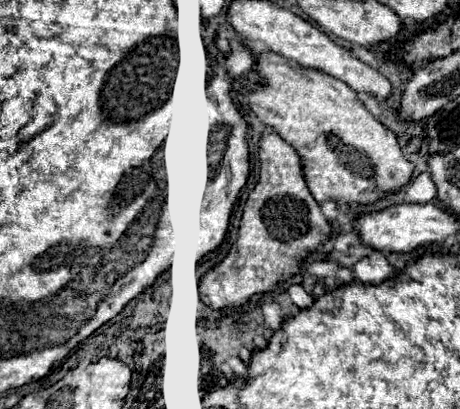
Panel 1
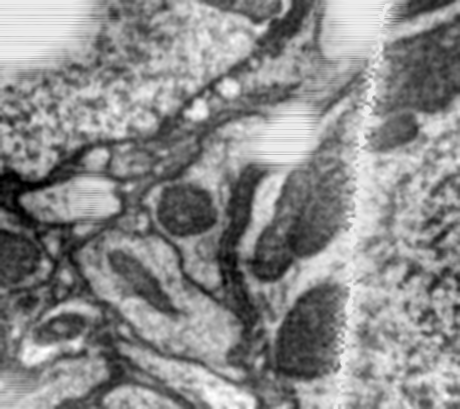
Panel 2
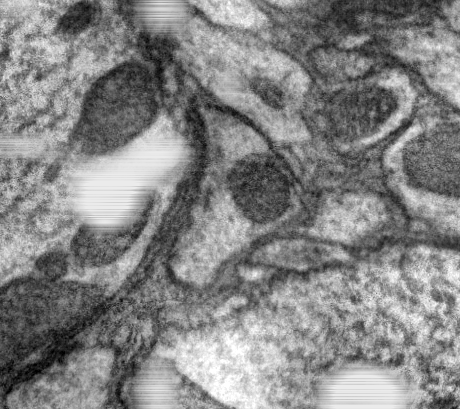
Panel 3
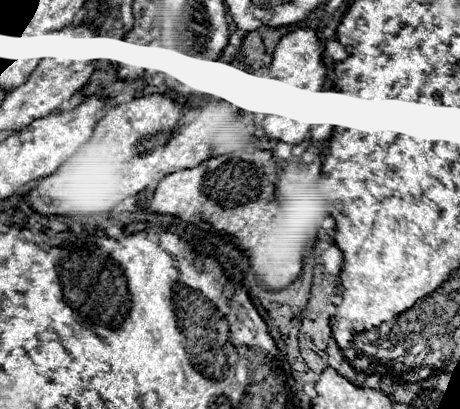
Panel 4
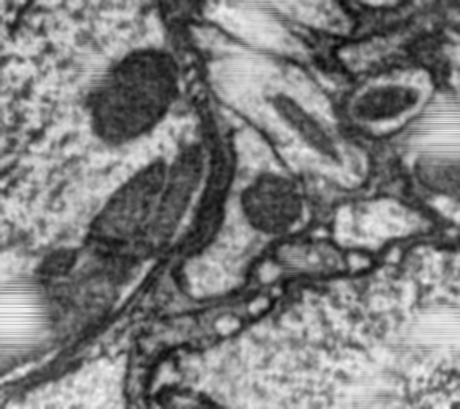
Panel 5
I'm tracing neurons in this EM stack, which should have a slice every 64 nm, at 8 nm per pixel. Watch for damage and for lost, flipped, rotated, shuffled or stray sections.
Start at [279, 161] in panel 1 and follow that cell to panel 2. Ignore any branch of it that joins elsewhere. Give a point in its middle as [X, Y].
[193, 210]

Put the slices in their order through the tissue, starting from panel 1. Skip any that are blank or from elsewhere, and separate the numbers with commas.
1, 2, 5, 4, 3

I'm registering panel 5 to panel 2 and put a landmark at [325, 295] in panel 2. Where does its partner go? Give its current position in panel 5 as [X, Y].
[139, 121]

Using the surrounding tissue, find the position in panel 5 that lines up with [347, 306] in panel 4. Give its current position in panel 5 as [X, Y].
[189, 348]

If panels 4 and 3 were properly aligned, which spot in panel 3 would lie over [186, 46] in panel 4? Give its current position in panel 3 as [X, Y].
[352, 108]

